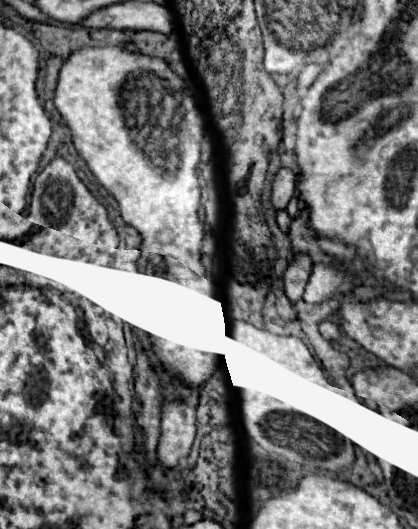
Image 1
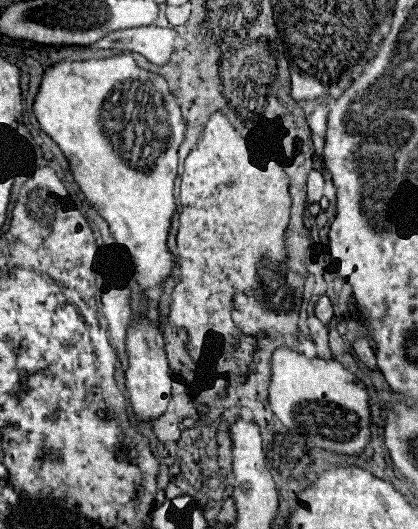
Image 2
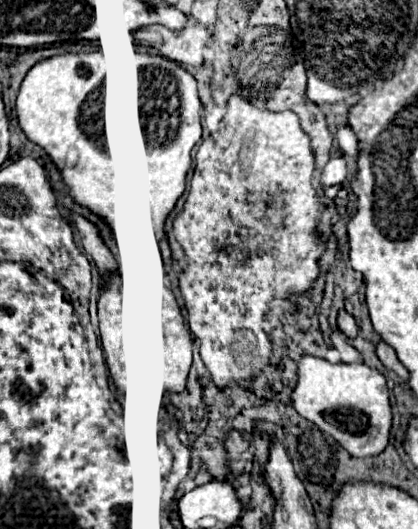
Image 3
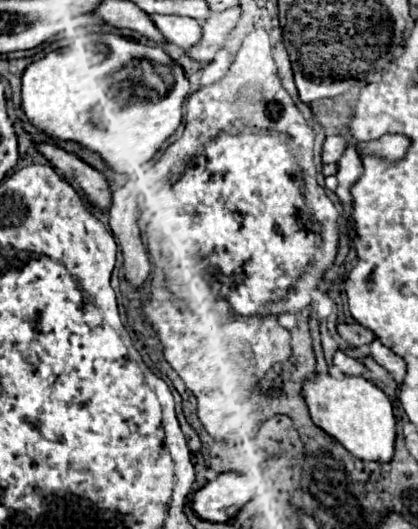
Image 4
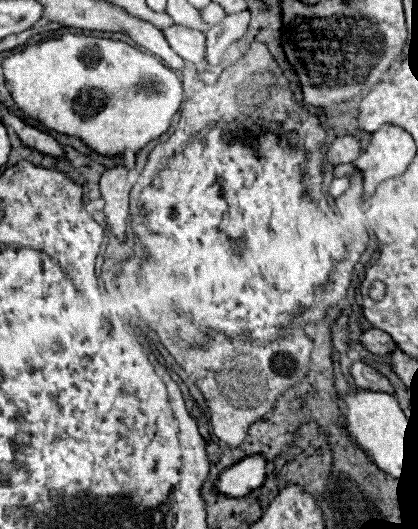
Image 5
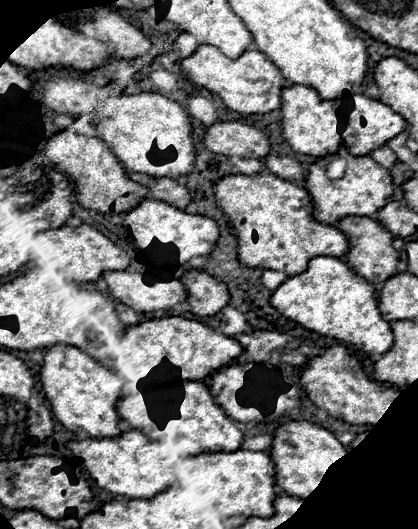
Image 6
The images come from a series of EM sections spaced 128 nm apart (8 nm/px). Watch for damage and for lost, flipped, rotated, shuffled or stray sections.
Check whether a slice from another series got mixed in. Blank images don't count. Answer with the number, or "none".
6

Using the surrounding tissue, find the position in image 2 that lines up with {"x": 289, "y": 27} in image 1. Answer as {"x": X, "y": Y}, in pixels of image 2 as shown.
{"x": 311, "y": 45}

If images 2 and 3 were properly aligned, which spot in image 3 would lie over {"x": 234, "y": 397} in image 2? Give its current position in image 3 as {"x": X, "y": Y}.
{"x": 252, "y": 395}

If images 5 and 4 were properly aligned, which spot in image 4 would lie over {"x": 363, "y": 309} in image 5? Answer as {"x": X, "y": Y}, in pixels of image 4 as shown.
{"x": 355, "y": 305}

